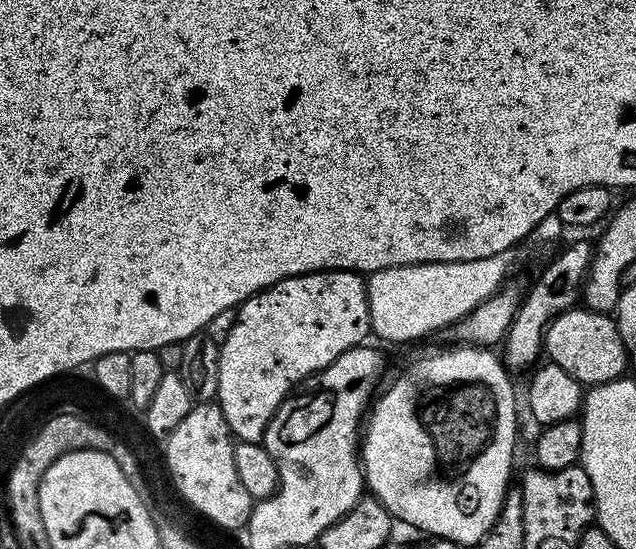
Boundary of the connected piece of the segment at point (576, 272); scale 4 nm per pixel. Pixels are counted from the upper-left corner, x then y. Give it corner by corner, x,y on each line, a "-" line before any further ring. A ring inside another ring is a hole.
573,242
566,250
561,250
549,263
545,266
545,271
538,276
533,282
533,287
528,291
524,291
521,306
517,309
517,315
513,318
513,323
509,329
509,333
505,336
503,343
503,361
510,371
516,372
516,370
528,371
530,367
538,361
537,357
542,357
543,347
545,345
545,329
549,326
549,323
557,317
563,310
574,309
578,305
579,299
583,294
583,287
585,284
585,277
589,275
589,265
593,262
594,247
589,246
585,242

